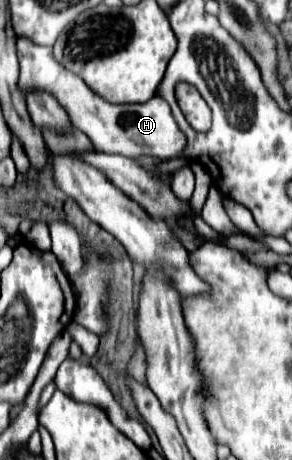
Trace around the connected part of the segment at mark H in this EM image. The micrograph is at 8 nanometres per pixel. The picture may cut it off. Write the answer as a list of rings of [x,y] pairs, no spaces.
[[[18,38],[18,62],[20,80],[18,86],[26,94],[28,90],[48,90],[52,92],[62,108],[68,112],[70,122],[80,128],[100,152],[114,152],[128,156],[132,160],[140,156],[154,156],[158,160],[182,158],[186,150],[186,136],[178,128],[170,106],[160,94],[154,94],[144,104],[110,104],[96,96],[82,78],[66,72],[62,64],[56,64],[50,46],[32,44],[30,38]]]

